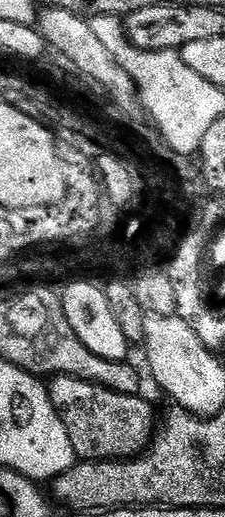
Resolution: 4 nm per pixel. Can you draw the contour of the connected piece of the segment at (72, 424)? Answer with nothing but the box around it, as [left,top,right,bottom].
[46,376,157,462]

